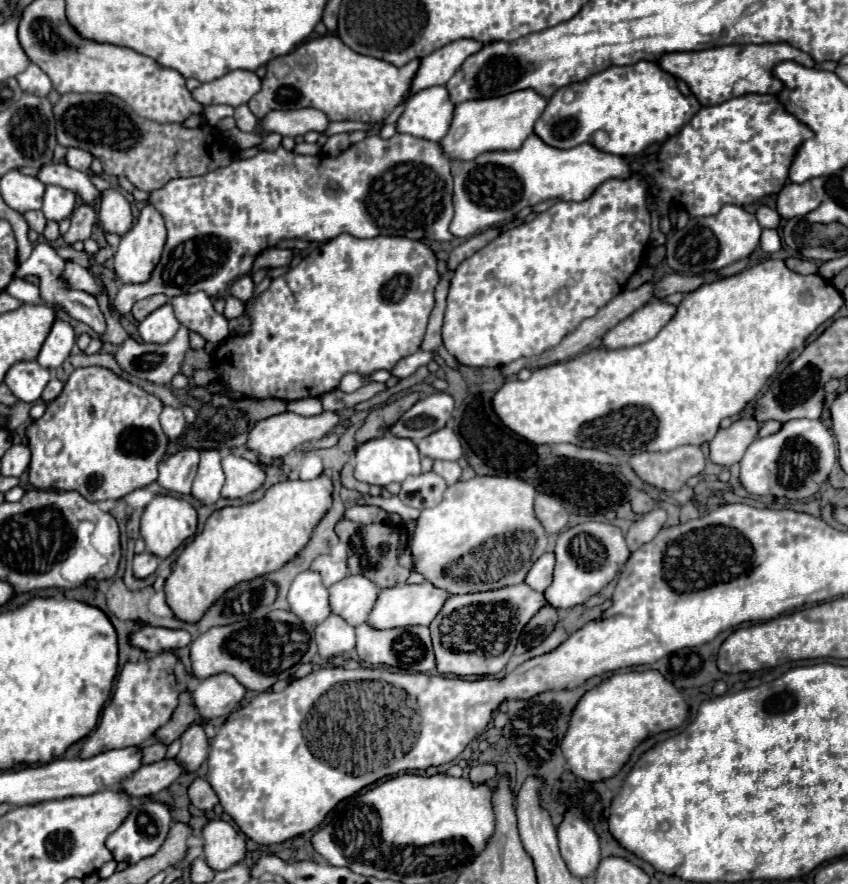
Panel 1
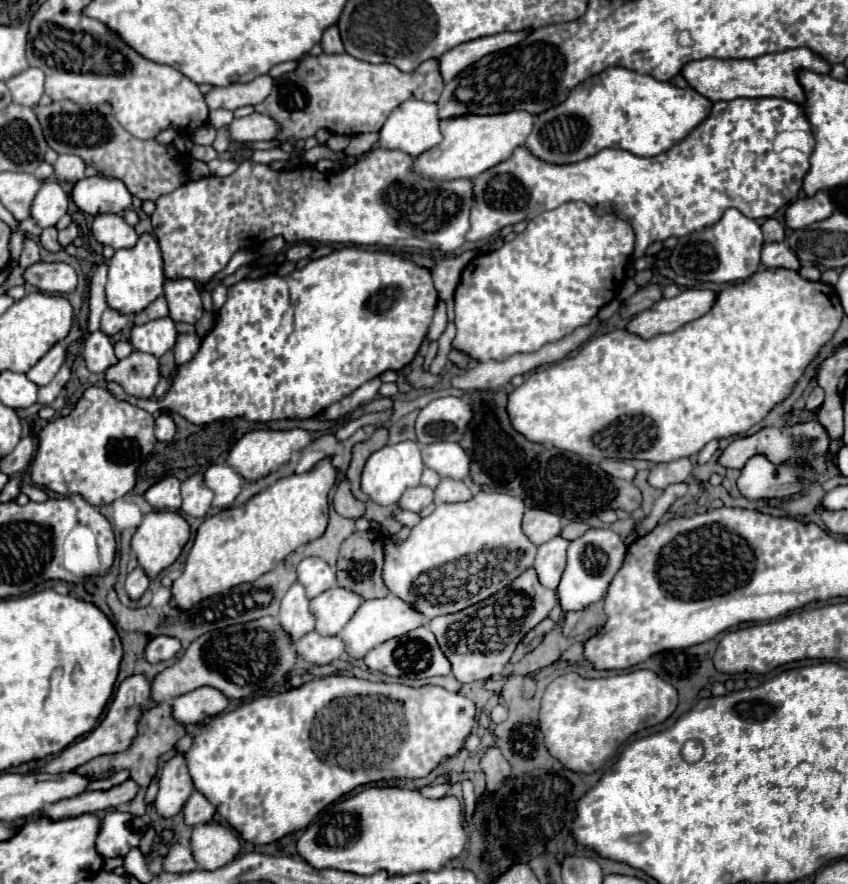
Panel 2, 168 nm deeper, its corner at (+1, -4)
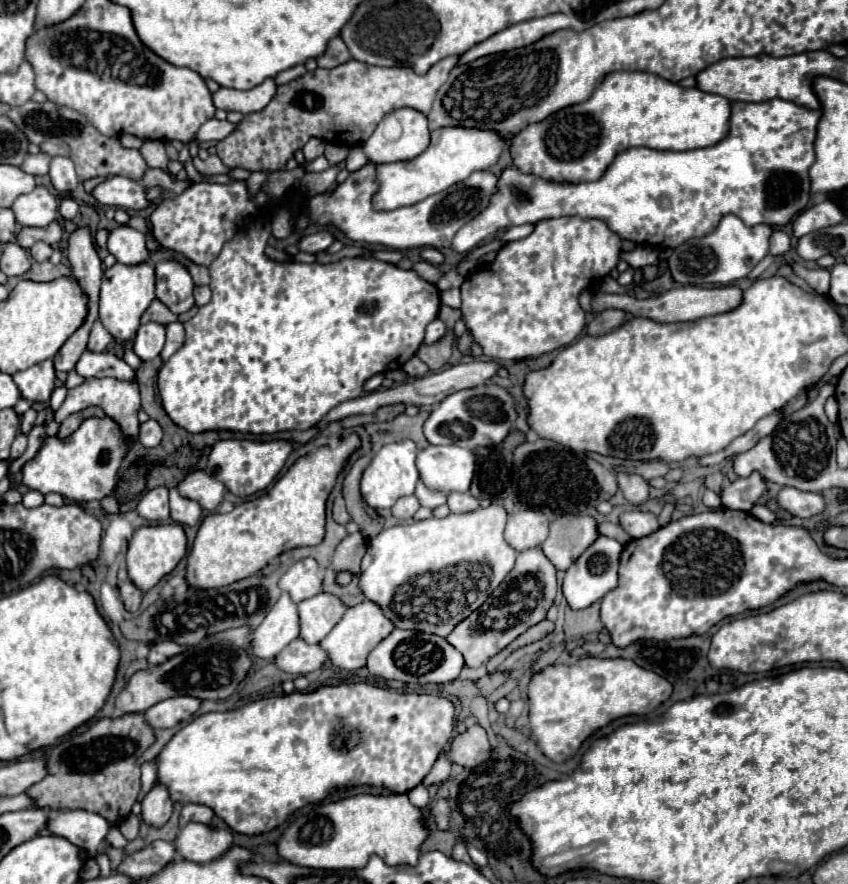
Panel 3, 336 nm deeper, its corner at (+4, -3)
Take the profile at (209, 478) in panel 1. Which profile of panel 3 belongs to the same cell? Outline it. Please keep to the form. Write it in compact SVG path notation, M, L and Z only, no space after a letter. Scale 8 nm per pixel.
M174 487L170 491L170 517L180 525L196 525L202 517L202 507L198 501L182 497Z

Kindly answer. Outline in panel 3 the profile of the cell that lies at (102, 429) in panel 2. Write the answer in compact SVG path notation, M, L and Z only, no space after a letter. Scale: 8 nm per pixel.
M88 417L66 439L56 435L46 437L34 459L22 467L22 483L28 489L36 489L40 493L60 493L68 501L100 501L116 489L118 469L134 441L136 439L126 435L120 423L112 417Z

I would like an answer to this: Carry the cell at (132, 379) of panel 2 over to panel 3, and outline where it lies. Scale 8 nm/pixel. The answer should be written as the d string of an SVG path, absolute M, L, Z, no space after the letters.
M86 379L86 383L82 383L80 387L74 387L74 389L68 389L68 395L64 399L64 403L60 405L60 409L54 413L54 421L56 423L62 423L68 415L76 413L76 411L82 411L90 405L98 405L104 409L104 413L112 419L116 419L120 425L122 425L122 431L126 435L132 435L136 437L138 433L138 409L140 409L140 387L138 387L138 379L130 379L130 381L120 381L120 379Z

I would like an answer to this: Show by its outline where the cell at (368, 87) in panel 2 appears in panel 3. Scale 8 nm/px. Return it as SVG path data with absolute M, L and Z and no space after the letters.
M444 57L436 65L432 65L428 69L428 73L424 73L424 75L416 75L408 67L374 67L368 63L360 63L356 59L350 59L334 69L316 67L314 71L306 71L302 77L292 79L284 85L278 85L274 99L262 111L244 115L236 133L232 135L234 145L220 145L220 143L216 145L218 157L222 159L222 163L226 167L246 167L250 171L258 171L258 169L278 171L278 169L284 169L284 165L292 157L292 153L296 149L302 149L310 137L320 137L328 143L348 145L348 147L362 145L372 135L372 131L382 121L382 117L394 109L412 107L412 109L418 109L424 115L428 115L432 101L436 97L436 91L446 83L448 73L456 65L456 61L458 61L458 57Z

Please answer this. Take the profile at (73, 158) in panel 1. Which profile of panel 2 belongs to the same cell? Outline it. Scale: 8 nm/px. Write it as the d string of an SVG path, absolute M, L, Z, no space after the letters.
M61 154L57 158L57 162L53 164L53 170L55 170L55 176L61 182L75 184L85 174L85 162L79 156L73 156L73 154Z

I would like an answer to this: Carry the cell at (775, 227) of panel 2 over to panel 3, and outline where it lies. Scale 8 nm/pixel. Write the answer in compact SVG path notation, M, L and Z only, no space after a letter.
M772 231L772 237L770 237L770 253L772 255L784 255L786 251L790 249L790 237L784 233L784 231Z

